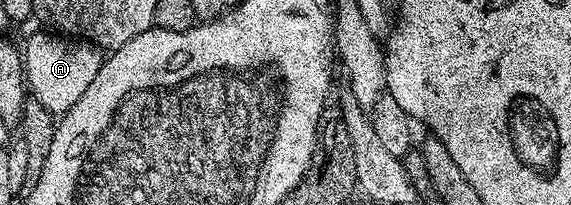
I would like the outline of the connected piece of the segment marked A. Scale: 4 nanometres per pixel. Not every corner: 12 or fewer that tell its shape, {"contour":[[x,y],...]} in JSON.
{"contour":[[32,34],[32,97],[61,115],[88,91],[104,57],[89,41]]}

